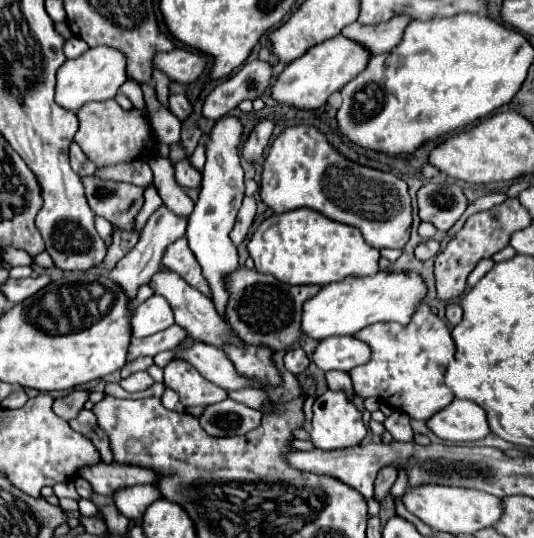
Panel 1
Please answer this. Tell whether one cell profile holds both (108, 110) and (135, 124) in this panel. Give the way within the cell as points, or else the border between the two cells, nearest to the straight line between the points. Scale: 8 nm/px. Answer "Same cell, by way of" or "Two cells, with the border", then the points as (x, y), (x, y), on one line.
Same cell, by way of (120, 121)

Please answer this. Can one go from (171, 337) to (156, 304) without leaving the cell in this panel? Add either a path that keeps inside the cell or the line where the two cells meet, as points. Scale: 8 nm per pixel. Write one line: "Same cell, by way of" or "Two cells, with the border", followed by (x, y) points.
Two cells, with the border (133, 337), (144, 339), (152, 336), (152, 334), (156, 334), (156, 332), (166, 330), (166, 328), (175, 323)

